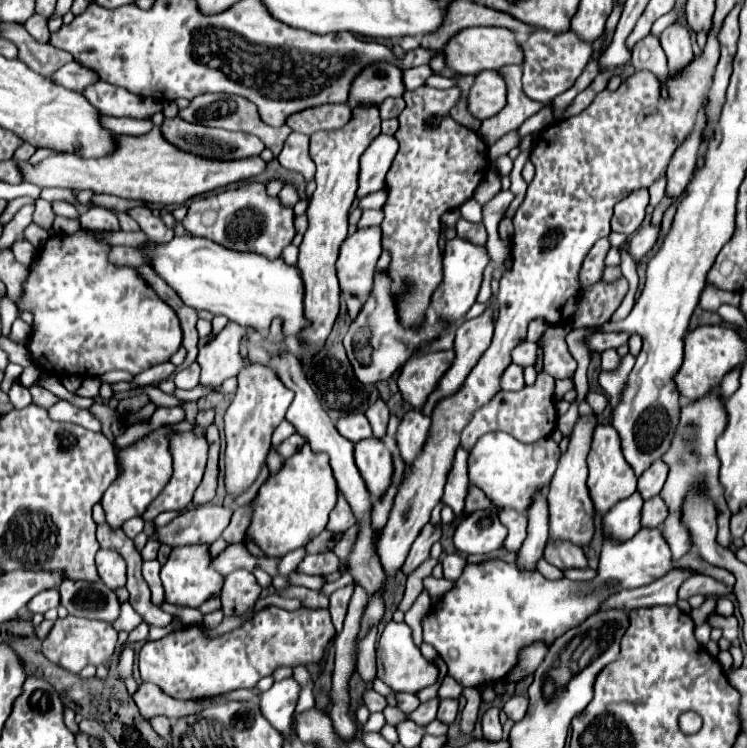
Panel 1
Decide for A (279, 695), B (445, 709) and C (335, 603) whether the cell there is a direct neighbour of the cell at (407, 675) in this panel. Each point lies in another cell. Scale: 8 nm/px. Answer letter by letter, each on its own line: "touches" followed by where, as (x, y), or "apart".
A: apart
B: apart
C: apart

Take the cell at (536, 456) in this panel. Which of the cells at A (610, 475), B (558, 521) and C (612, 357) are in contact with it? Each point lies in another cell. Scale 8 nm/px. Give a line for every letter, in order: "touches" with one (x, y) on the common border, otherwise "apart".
A: apart
B: touches (555, 471)
C: apart

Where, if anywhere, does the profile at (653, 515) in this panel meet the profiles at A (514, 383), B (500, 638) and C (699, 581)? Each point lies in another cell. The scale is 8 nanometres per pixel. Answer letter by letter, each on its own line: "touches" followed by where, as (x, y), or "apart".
A: apart
B: touches (651, 527)
C: apart

